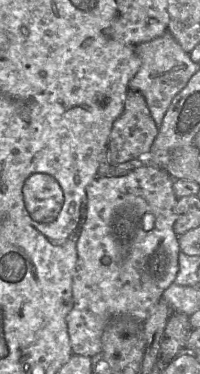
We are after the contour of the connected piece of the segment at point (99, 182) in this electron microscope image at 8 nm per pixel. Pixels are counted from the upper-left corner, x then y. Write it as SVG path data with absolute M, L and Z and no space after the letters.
M149 162L131 171L124 176L101 176L94 179L86 188L87 211L85 221L82 225L77 240L77 265L72 283L73 308L66 317L68 334L73 354L83 355L92 358L101 351L101 338L107 325L114 319L121 316L130 316L138 321L145 322L153 311L156 304L162 299L163 293L174 283L179 271L179 236L174 231L174 224L177 219L176 205L178 198L173 190L174 179L169 173Z

